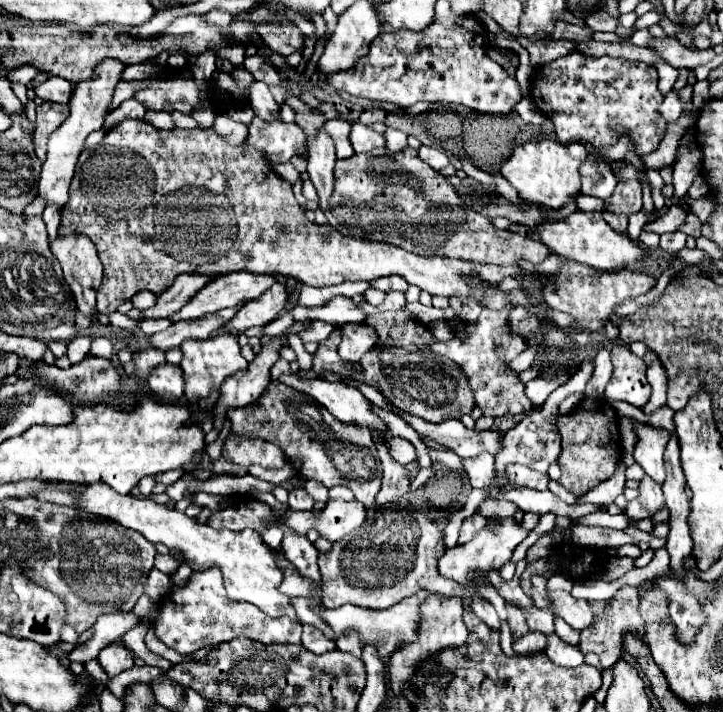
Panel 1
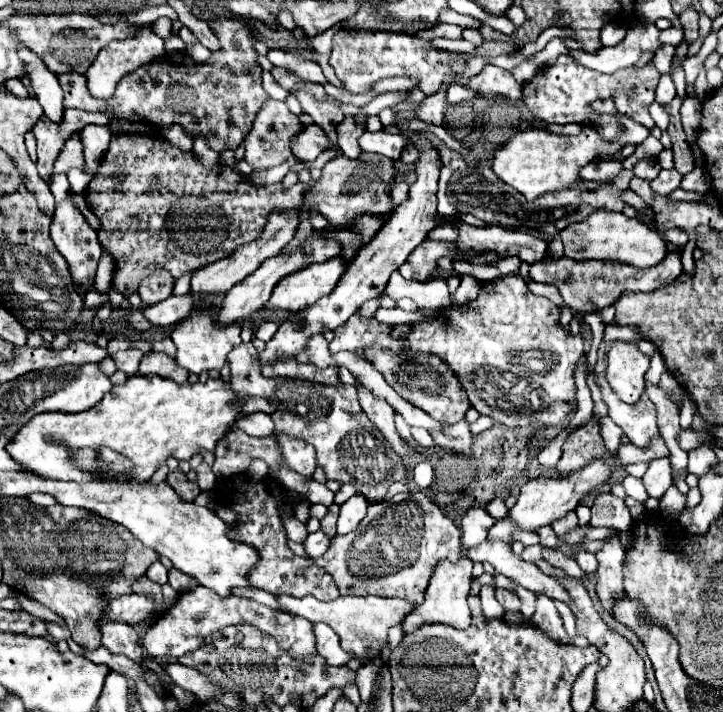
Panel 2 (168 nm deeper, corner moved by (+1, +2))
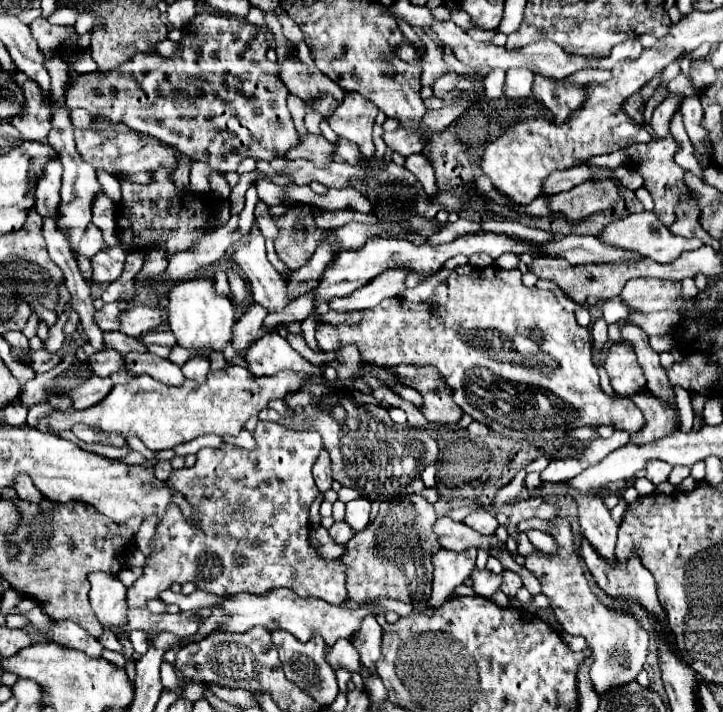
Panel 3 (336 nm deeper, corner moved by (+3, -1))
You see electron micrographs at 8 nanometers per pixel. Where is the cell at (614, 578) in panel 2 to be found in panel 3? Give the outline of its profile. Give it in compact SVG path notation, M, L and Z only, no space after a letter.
M572 496L578 504L578 518L584 538L594 544L598 554L606 560L614 560L614 546L618 524L612 520L610 510L600 496Z

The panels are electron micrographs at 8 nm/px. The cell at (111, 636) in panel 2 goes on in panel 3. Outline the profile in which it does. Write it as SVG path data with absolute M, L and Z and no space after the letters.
M92 572L88 576L90 580L90 604L102 624L104 630L112 630L116 635L126 634L125 624L128 621L128 608L126 608L126 586L120 584L120 580L108 572Z

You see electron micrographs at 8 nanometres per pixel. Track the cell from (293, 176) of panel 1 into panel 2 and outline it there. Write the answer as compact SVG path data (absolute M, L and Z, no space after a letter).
M268 99L264 101L260 113L256 115L254 127L246 137L246 161L252 165L252 169L266 169L274 165L282 165L290 159L290 139L302 129L300 119L288 111L284 101Z

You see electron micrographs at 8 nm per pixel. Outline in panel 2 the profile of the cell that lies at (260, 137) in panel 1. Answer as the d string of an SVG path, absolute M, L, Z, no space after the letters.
M306 125L296 137L292 137L290 147L300 161L312 163L328 147L328 137L318 125Z

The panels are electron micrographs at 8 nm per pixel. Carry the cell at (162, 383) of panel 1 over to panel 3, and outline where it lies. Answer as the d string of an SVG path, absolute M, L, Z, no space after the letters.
M128 352L124 356L124 360L126 360L126 368L134 376L146 374L146 376L152 376L154 380L170 384L170 386L178 386L178 384L182 384L186 380L180 366L176 366L174 362L164 360L164 358L156 356L156 354L150 354L150 352L146 352L146 354Z

